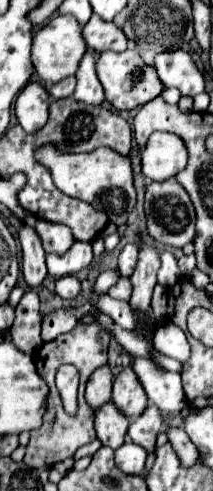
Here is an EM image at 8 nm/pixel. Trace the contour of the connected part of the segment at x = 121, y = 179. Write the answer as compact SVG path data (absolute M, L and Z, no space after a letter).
M43 146L37 150L37 160L47 164L51 170L55 186L73 198L79 198L91 204L95 210L101 210L117 226L125 224L131 210L135 208L135 188L133 188L133 170L129 158L115 154L107 148L97 148L83 154L59 154L55 146Z

